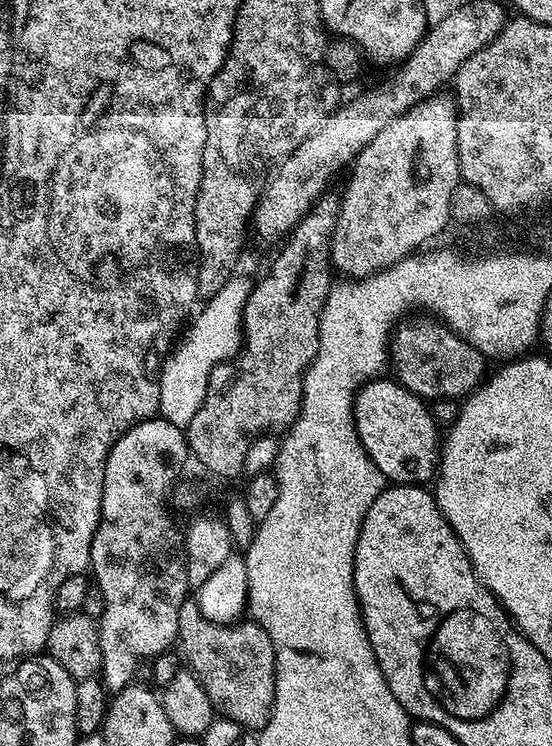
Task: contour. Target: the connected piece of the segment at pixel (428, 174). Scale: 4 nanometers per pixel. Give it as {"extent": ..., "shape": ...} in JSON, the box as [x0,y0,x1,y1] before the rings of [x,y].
{"extent":[330,94,462,278],"shape":[[[444,94],[416,104],[406,114],[394,118],[386,130],[366,145],[351,165],[352,177],[342,188],[340,213],[334,234],[330,238],[332,267],[348,278],[365,278],[382,272],[399,260],[423,249],[427,240],[432,240],[452,220],[450,194],[462,183],[458,162],[458,126],[456,106]]]}

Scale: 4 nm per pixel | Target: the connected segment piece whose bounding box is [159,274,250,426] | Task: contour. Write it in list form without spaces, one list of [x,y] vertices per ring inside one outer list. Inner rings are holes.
[[[240,274],[233,275],[232,279],[226,282],[226,286],[218,290],[218,294],[203,301],[204,309],[202,304],[191,323],[183,329],[178,343],[164,357],[164,362],[160,366],[159,410],[159,415],[163,419],[169,420],[172,424],[187,426],[190,418],[198,414],[198,406],[202,406],[208,393],[210,374],[219,364],[232,359],[240,351],[244,307],[248,301],[249,291],[250,280]]]

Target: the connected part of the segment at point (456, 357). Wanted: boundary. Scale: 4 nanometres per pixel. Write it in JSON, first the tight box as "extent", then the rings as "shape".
{"extent":[390,314,486,402],"shape":[[[412,314],[401,319],[390,336],[390,372],[391,368],[393,372],[391,375],[403,388],[408,388],[428,402],[441,398],[463,398],[479,388],[486,376],[484,363],[486,357],[481,349],[470,346],[460,335],[453,332],[443,319],[432,314]]]}

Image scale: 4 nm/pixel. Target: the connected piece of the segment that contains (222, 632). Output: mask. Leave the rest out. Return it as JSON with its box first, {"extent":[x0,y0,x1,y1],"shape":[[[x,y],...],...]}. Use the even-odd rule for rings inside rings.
{"extent":[178,598,276,730],"shape":[[[189,598],[182,602],[182,610],[178,610],[178,648],[187,667],[202,682],[213,709],[223,719],[238,722],[249,730],[266,726],[276,697],[276,651],[264,627],[251,618],[230,624],[210,621],[203,616],[197,601]]]}

